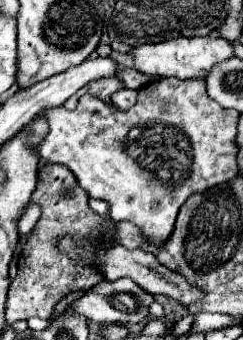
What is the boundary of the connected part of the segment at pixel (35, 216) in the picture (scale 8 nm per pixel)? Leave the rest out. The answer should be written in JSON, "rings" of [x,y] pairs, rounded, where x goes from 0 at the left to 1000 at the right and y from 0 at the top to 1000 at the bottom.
{"rings":[[[119,600],[74,653],[78,700],[132,679],[169,635],[169,612],[148,600]]]}

